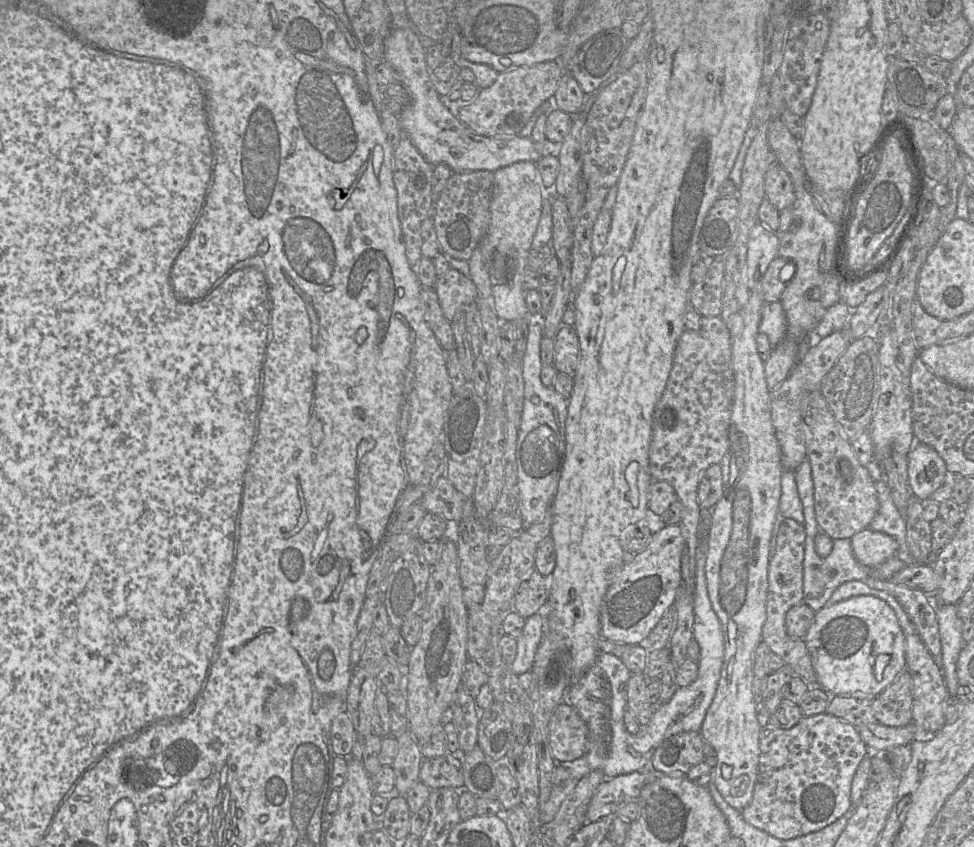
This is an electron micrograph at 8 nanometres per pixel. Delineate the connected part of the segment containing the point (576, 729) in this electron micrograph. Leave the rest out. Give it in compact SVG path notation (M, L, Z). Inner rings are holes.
M559 703L549 721L549 743L556 763L573 761L587 750L588 727L570 705Z

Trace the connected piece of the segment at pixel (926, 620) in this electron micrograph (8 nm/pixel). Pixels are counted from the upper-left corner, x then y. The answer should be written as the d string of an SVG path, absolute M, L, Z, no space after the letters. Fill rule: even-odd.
M870 580L866 582L877 590L893 595L922 638L936 662L941 665L942 646L938 628L936 605L930 595L920 589L898 585L889 580Z

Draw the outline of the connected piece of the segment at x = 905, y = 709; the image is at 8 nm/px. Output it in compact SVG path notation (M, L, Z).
M904 671L873 701L873 713L880 724L902 727L913 722L913 681Z

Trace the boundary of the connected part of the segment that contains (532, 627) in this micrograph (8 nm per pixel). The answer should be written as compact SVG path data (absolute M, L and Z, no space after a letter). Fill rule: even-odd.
M538 612L528 617L525 626L517 641L517 654L511 670L520 675L529 672L532 668L534 657L543 636L544 612Z

